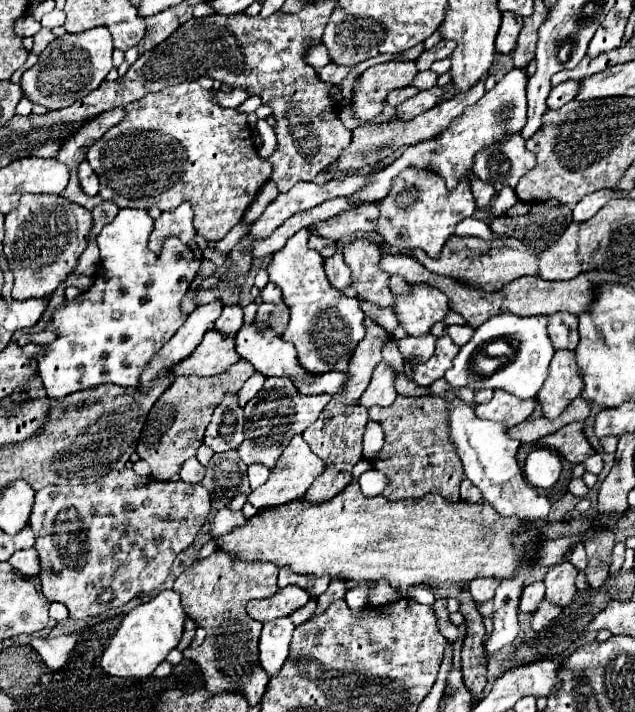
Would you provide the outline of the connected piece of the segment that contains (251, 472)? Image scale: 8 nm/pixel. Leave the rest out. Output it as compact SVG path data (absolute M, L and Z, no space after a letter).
M250 465L247 470L250 487L252 490L262 486L268 479L270 470L264 465Z

